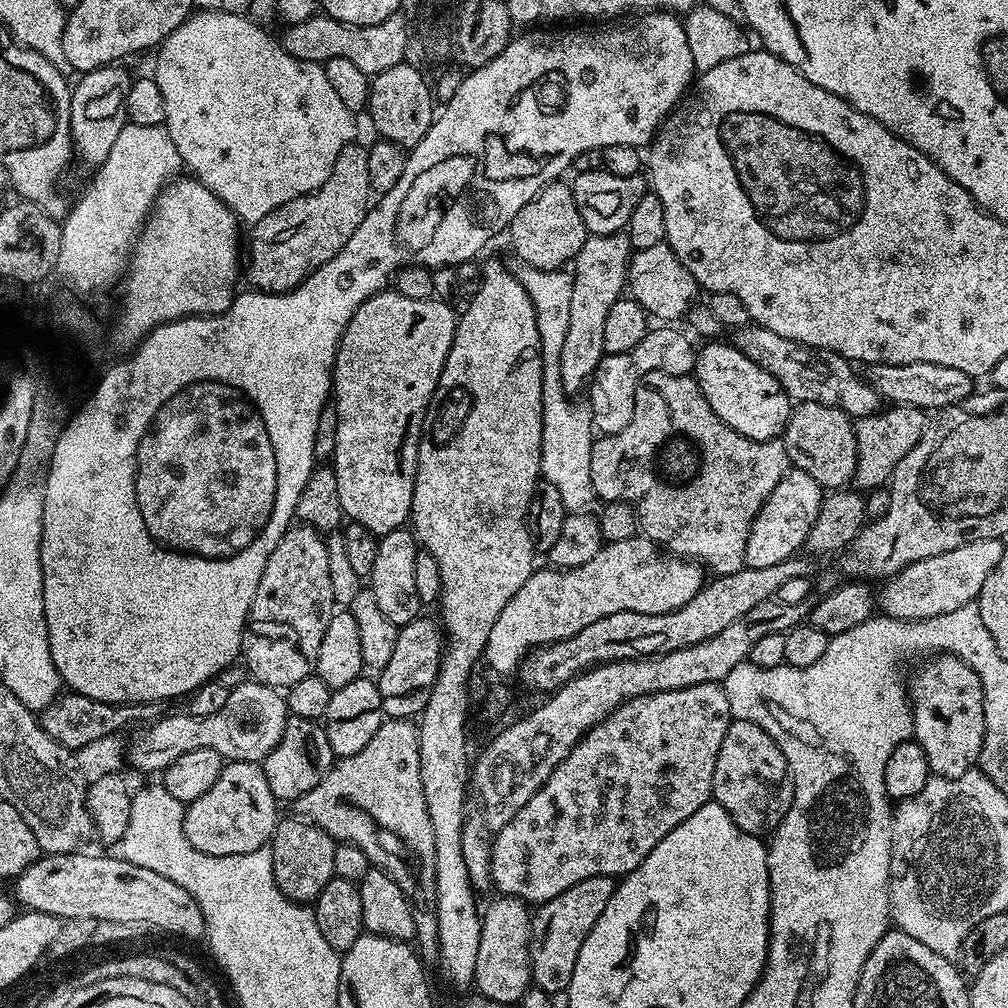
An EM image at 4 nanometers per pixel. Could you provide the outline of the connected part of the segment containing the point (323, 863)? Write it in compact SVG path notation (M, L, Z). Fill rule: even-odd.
M303 818L291 819L281 819L277 823L276 833L272 835L270 841L274 880L278 882L282 894L286 894L288 900L312 902L336 875L334 850L337 841L317 824L310 824Z

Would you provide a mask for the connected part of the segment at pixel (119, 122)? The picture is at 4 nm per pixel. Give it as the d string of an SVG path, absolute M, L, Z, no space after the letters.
M119 63L107 64L98 70L90 70L75 81L72 88L72 101L70 110L72 111L71 126L72 138L74 141L74 152L91 166L99 166L106 162L106 154L114 147L114 142L118 139L118 133L122 131L126 120L122 115L126 94L130 90L134 79L126 69L120 68Z

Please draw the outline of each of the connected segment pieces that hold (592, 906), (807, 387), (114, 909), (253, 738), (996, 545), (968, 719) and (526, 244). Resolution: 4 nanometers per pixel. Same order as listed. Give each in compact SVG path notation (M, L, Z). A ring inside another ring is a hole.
M610 876L586 878L570 890L562 890L558 898L550 898L539 905L531 913L529 930L529 962L532 966L531 983L546 993L567 993L570 978L574 978L574 962L578 962L578 950L582 950L582 942L586 942L586 934L598 922L602 910L606 910L606 902L614 894L617 881Z
M750 322L744 328L737 328L731 333L731 343L739 352L744 352L750 362L762 366L777 380L789 397L796 402L818 402L822 406L841 408L853 418L873 416L881 411L882 397L875 391L863 375L855 372L853 361L839 356L837 352L826 352L818 348L809 348L793 340L766 330L761 324Z
M87 851L53 852L41 855L21 876L14 881L14 899L17 905L29 912L45 912L60 917L61 921L70 919L88 919L91 922L124 922L131 926L144 923L152 928L161 928L164 932L173 932L176 936L200 936L206 932L204 915L198 902L178 882L154 874L142 866L134 866L129 860L116 856L87 856Z
M243 682L233 687L226 698L226 706L218 710L218 714L205 716L169 716L149 723L144 733L127 749L127 757L140 772L163 773L182 754L190 754L190 750L218 750L225 761L255 760L264 761L278 746L282 734L286 730L286 722L290 713L285 700L277 689L268 688L264 684Z
M979 539L904 567L883 585L882 594L879 593L878 604L883 615L895 620L925 620L973 603L979 597L986 578L998 564L998 559L1006 551L1003 544L1001 539Z
M936 654L921 664L924 665L917 670L916 677L910 680L914 739L926 754L929 773L958 778L973 771L977 767L976 759L984 752L984 687L976 671L959 656Z
M553 182L544 187L537 196L513 218L510 225L512 248L520 264L534 266L538 272L555 272L571 265L582 242L590 235L578 214L578 202L574 202L571 183Z

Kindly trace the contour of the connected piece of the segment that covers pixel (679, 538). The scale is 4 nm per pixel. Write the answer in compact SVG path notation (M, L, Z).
M651 372L638 381L634 391L636 393L633 394L632 405L630 405L632 417L627 426L618 430L618 434L600 436L593 443L590 454L590 482L593 493L599 499L601 496L601 501L604 502L621 500L632 505L636 509L636 523L639 531L660 545L661 548L671 552L672 555L682 556L686 560L695 560L703 565L709 573L716 576L734 574L738 570L742 570L746 566L744 559L746 558L746 540L750 538L750 526L754 522L758 510L762 510L766 498L770 498L770 490L774 490L774 486L778 486L778 482L782 482L784 475L790 471L783 439L751 440L738 434L738 430L726 426L726 422L722 422L722 418L718 418L718 414L714 414L714 410L710 410L710 402L706 402L702 390L691 375L675 376L665 372Z

